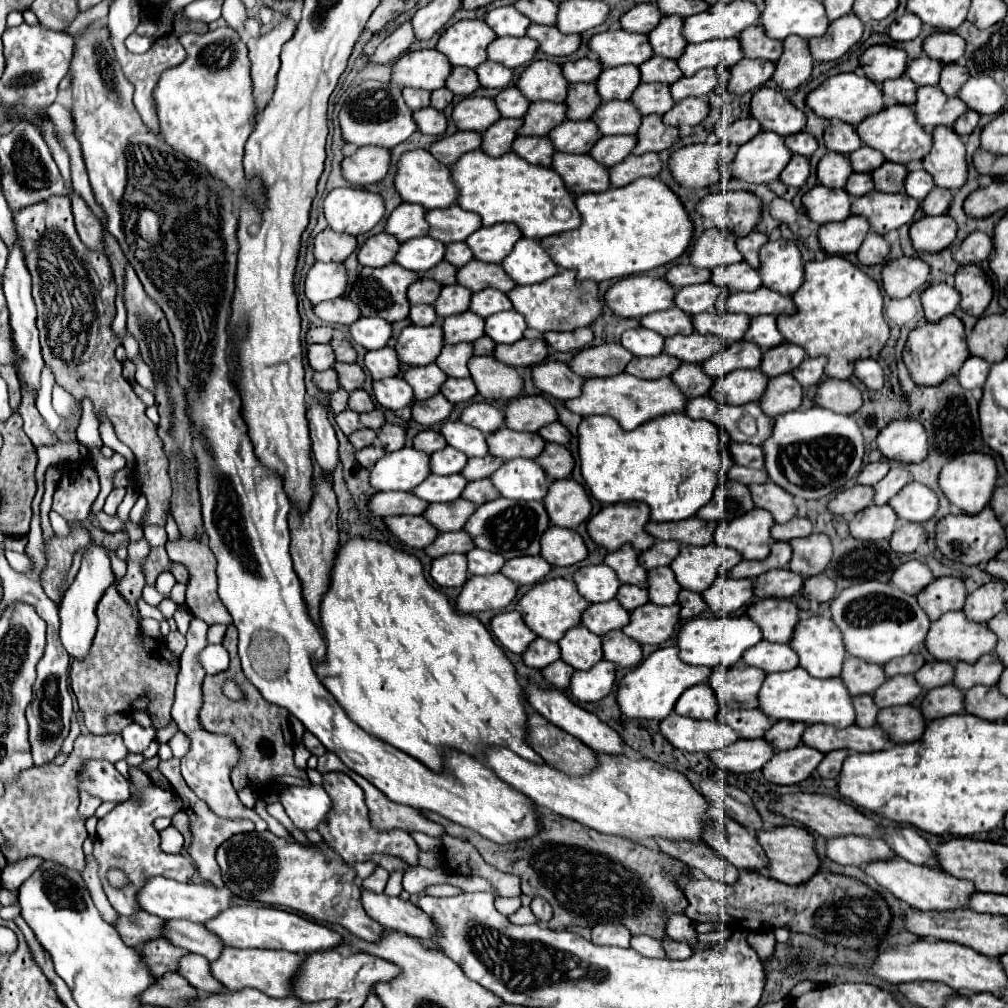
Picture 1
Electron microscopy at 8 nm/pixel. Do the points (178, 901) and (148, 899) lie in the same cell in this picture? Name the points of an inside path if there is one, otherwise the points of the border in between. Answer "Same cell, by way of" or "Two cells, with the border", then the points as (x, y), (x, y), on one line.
Same cell, by way of (164, 902)

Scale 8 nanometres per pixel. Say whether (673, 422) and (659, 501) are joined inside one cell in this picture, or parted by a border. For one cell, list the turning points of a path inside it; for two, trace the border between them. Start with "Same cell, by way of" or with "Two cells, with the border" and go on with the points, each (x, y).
Same cell, by way of (667, 469)

